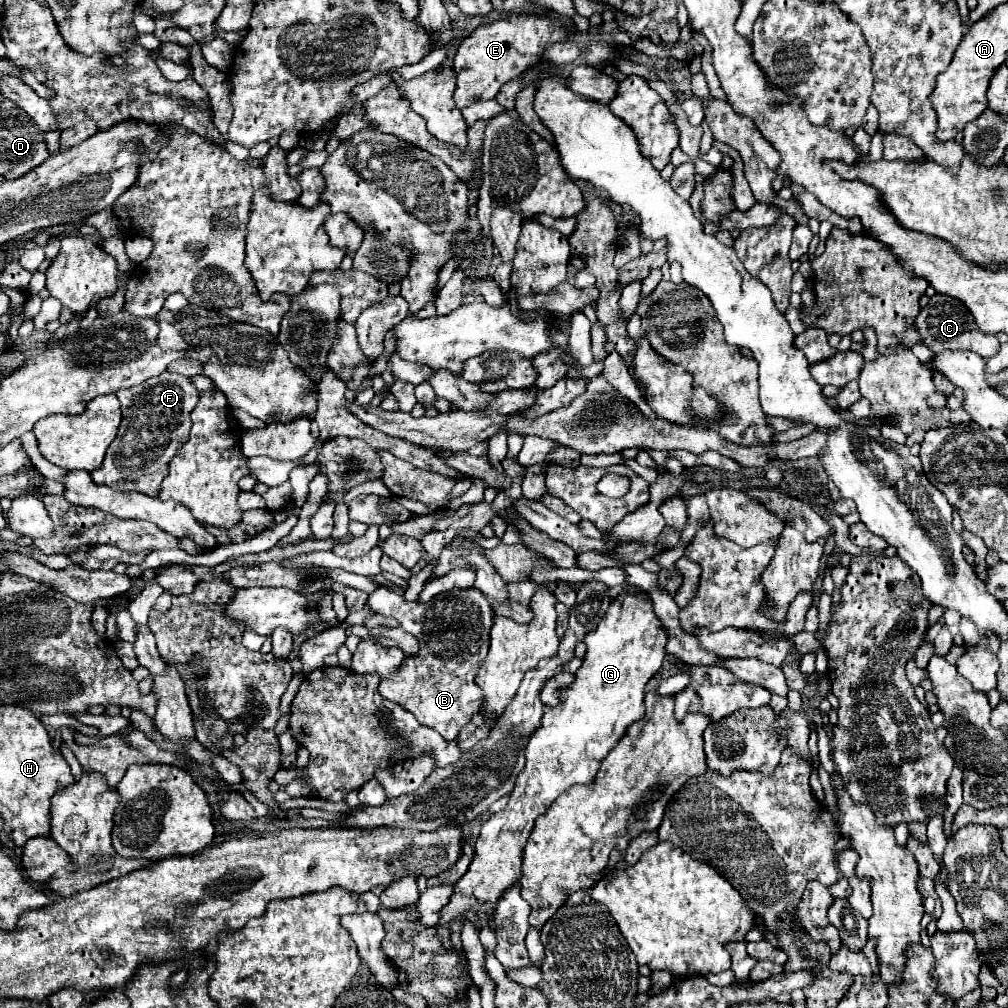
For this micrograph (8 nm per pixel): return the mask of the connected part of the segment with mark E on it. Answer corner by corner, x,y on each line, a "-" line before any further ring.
527,13
479,25
469,37
461,41
455,55
457,89
453,93
453,99
457,103
457,109
469,107
477,97
481,97
481,101
495,99
501,85
511,81
511,77
523,73
527,67
535,65
543,57
549,43
565,39
567,31
559,21

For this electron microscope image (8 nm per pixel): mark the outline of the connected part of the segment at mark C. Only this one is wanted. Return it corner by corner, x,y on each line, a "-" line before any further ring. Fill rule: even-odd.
937,293
929,299
929,303
921,309
921,313
917,317
917,329
919,329
919,335
923,337
923,343
929,349
933,349
935,353
941,353
941,351
973,351
973,353
981,355
983,359
989,359
999,351
997,337
981,333
973,321
969,309
961,301
955,301
953,297
947,297
947,295

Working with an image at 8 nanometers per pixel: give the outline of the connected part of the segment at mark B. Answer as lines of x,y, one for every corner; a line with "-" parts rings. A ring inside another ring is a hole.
377,585
369,595
369,603
373,611
395,617
401,629
419,641
419,653
407,657
399,673
381,679
379,693
399,703
413,713
419,723
435,729
441,737
457,739
459,731
479,713
479,685
475,685
475,675
489,651
489,631
495,615
491,605
475,587
441,593
429,603
405,603
401,595
383,585

